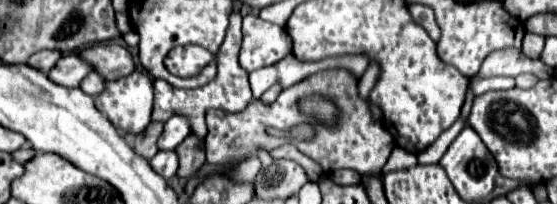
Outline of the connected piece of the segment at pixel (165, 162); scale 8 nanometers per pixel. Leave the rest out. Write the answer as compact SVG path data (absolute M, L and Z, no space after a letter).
M159 151L151 161L151 169L161 177L171 179L177 173L177 153L175 151Z

